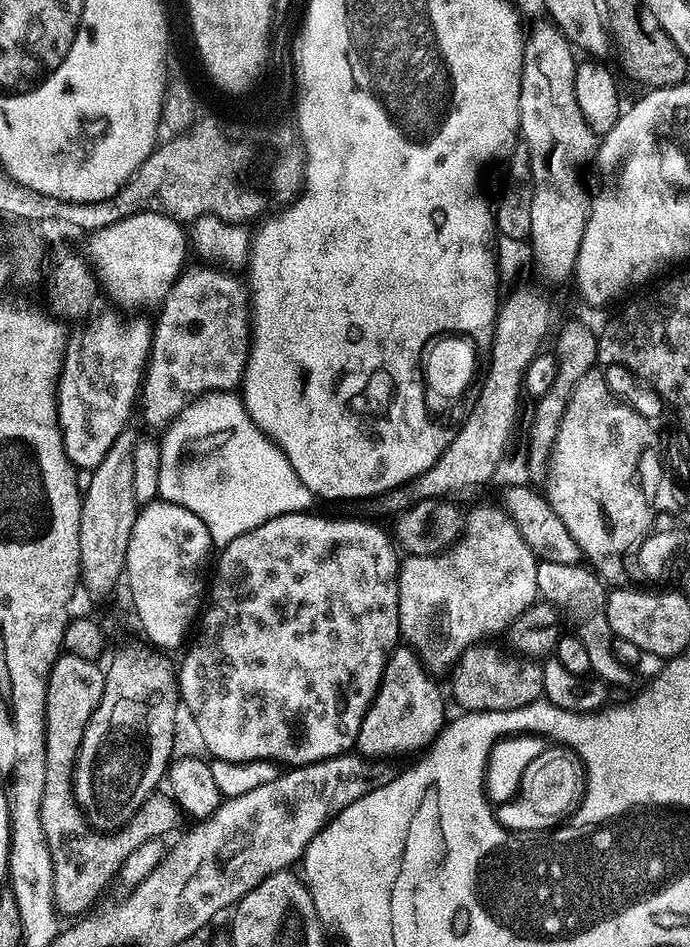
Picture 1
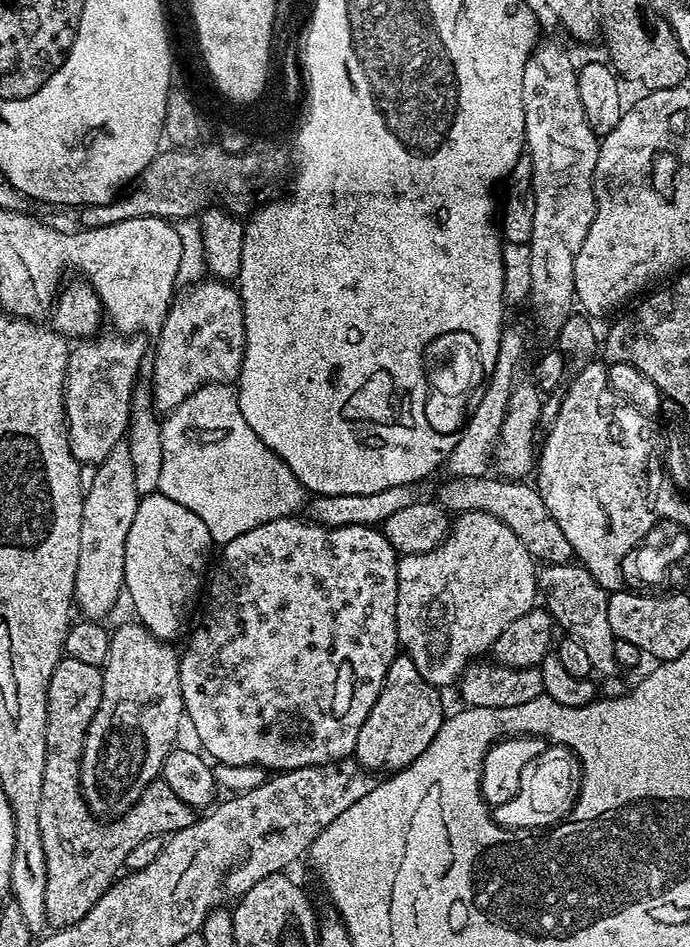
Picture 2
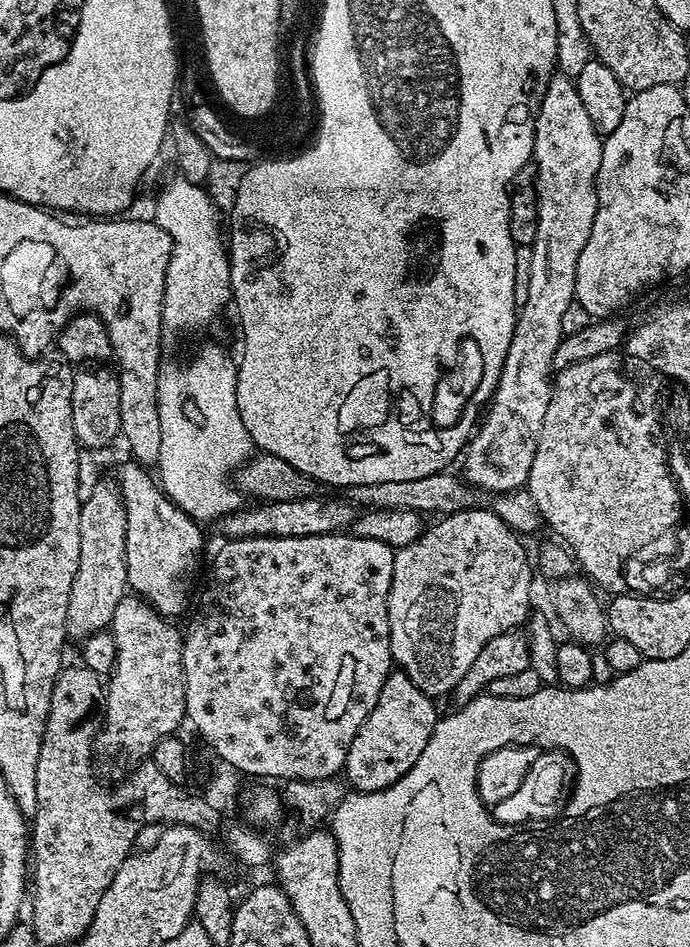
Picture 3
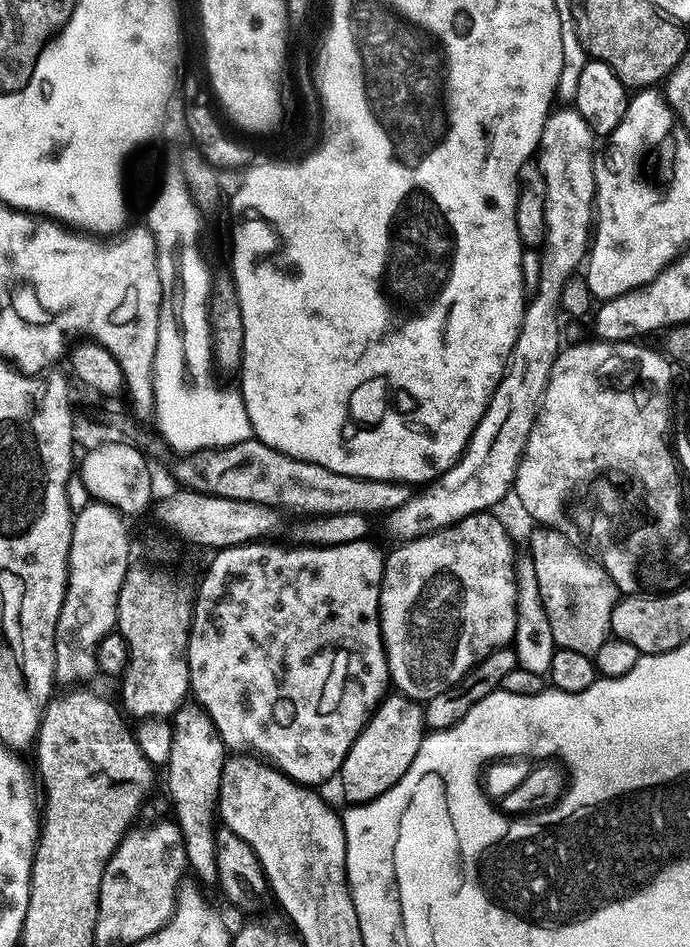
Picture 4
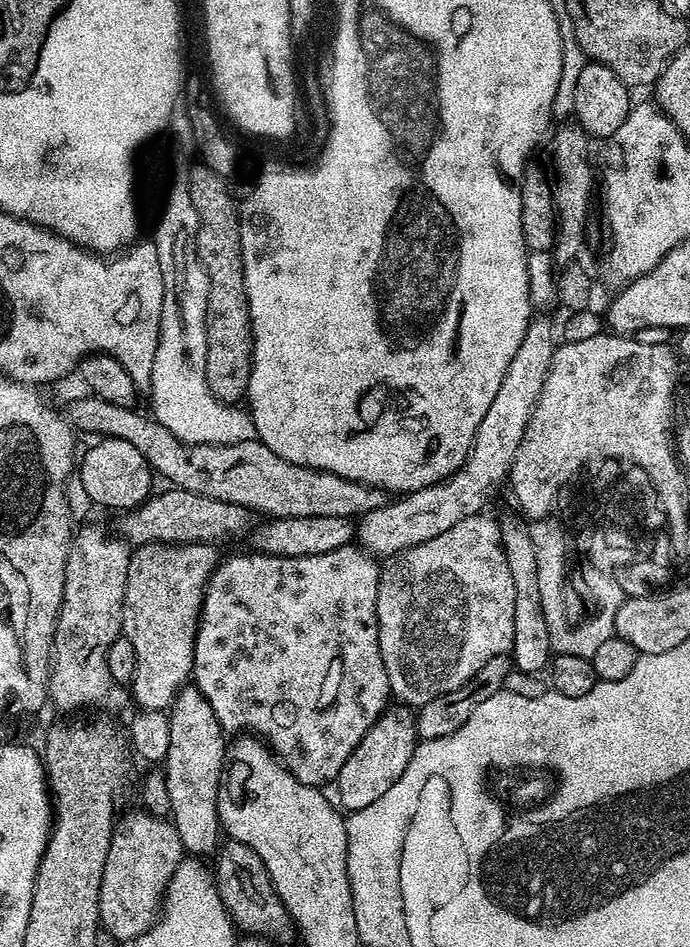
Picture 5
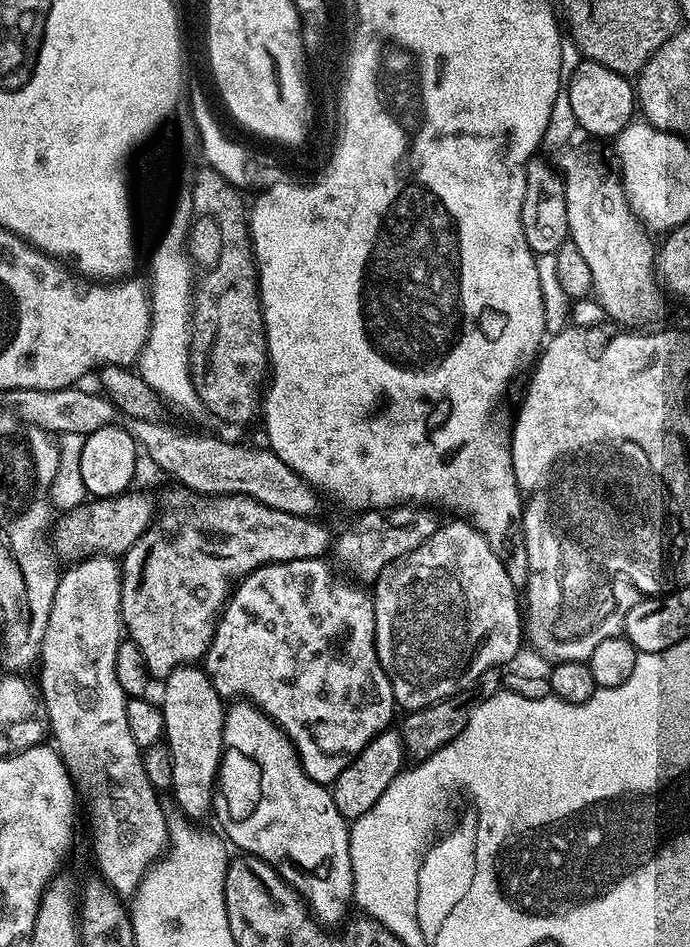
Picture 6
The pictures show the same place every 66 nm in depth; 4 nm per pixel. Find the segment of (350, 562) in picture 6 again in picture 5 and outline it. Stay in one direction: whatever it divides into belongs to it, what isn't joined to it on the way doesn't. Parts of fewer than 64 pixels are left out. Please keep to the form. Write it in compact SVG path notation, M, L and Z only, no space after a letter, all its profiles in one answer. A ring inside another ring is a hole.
M533 318L528 321L528 329L522 338L522 346L518 346L518 354L510 362L506 370L506 378L502 378L502 386L498 386L498 394L494 394L494 402L490 402L490 410L480 423L480 429L476 432L476 440L472 443L472 449L468 451L468 458L464 465L453 476L441 480L438 484L431 484L429 488L420 488L417 492L410 492L399 497L400 500L384 504L378 510L370 510L365 516L359 517L356 524L355 539L359 547L376 558L396 556L399 552L410 550L430 538L438 538L438 534L450 530L450 526L458 526L462 518L470 518L483 513L488 504L488 499L496 492L500 483L509 479L512 471L512 463L516 457L518 446L528 429L528 423L532 417L532 411L542 392L542 386L546 382L546 374L550 370L552 356L556 353L557 341L552 341L552 324L548 320Z

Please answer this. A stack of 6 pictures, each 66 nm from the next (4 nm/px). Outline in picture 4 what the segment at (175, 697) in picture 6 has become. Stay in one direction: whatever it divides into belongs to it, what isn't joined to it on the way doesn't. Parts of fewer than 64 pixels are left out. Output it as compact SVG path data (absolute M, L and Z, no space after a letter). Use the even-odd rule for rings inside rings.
M195 702L185 703L183 708L178 709L176 715L171 717L170 725L173 745L170 748L166 771L168 771L168 792L176 803L174 823L180 827L180 833L184 835L188 868L196 871L201 885L215 885L220 879L220 866L216 863L216 838L220 783L226 749L212 720Z

